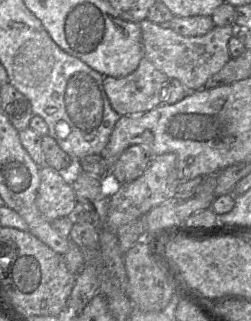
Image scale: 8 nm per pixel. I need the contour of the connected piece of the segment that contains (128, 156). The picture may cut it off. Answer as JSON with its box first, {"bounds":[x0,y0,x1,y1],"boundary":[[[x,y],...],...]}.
{"bounds":[112,145,151,183],"boundary":[[[142,145],[128,147],[112,166],[112,174],[119,183],[128,183],[140,177],[151,161],[151,155]]]}

